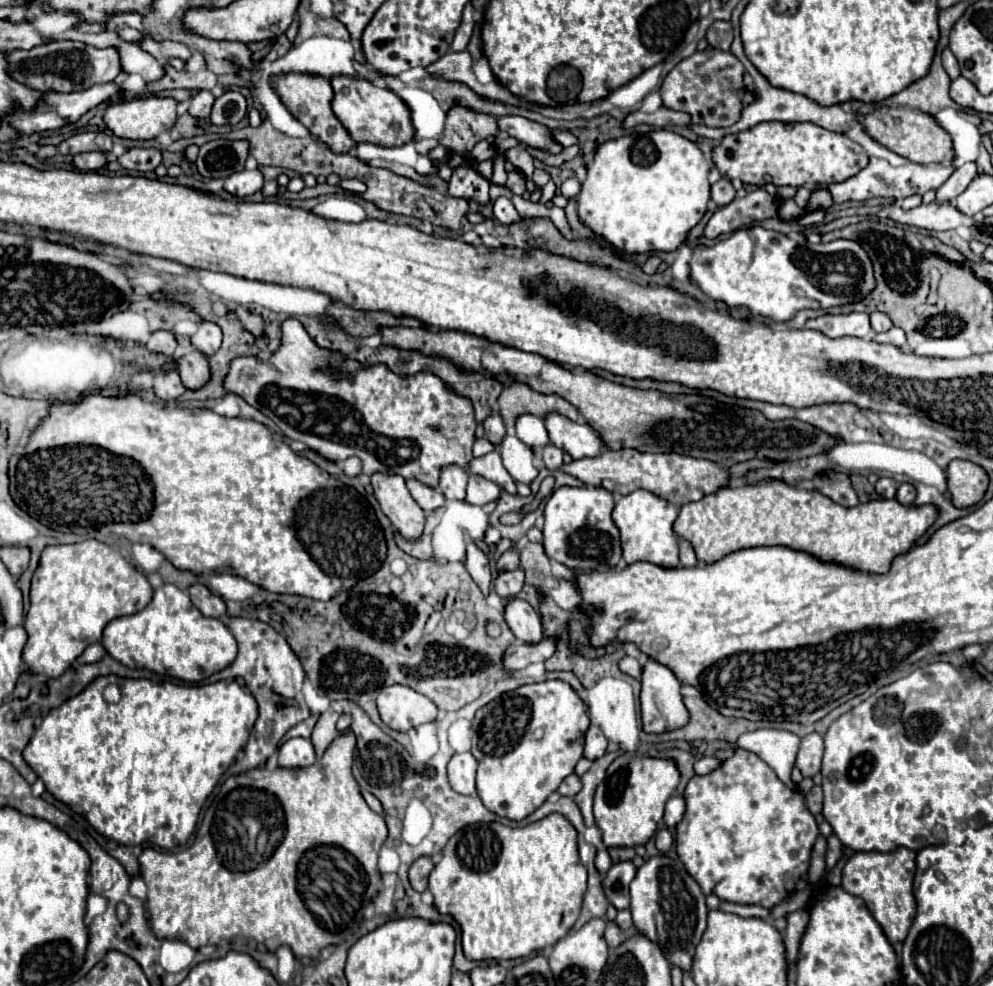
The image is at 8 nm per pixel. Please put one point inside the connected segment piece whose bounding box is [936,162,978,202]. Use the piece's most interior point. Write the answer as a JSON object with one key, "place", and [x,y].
{"place":[961,177]}

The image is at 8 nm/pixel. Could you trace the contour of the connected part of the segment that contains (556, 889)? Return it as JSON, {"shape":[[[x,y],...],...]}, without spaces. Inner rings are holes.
{"shape":[[[550,814],[534,824],[522,826],[522,828],[510,828],[504,826],[500,822],[488,822],[488,824],[470,824],[462,830],[458,830],[446,844],[444,848],[444,856],[442,860],[434,866],[434,870],[430,872],[430,884],[428,890],[434,894],[434,906],[438,908],[438,912],[442,914],[452,914],[456,918],[456,922],[462,928],[462,948],[464,948],[464,956],[468,960],[486,960],[486,958],[494,958],[494,960],[510,960],[510,958],[524,958],[530,956],[536,950],[542,950],[544,946],[552,946],[556,944],[560,938],[564,938],[568,934],[568,930],[574,926],[580,914],[580,906],[582,906],[582,898],[586,892],[586,868],[580,862],[578,856],[578,846],[576,846],[576,830],[574,826],[560,814]]]}

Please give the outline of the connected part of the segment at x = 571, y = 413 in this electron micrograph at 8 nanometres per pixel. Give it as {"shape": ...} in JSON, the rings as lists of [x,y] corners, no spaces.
{"shape":[[[524,382],[506,384],[502,394],[498,396],[498,408],[500,408],[500,414],[506,422],[506,426],[514,426],[516,416],[520,416],[524,412],[536,414],[540,418],[552,410],[556,410],[568,418],[580,416],[578,410],[572,404],[568,404],[562,396],[536,392],[536,390],[528,388],[528,384],[524,384]]]}

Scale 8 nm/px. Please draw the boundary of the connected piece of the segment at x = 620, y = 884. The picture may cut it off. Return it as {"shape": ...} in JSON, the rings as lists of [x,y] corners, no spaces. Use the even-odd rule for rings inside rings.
{"shape":[[[630,860],[616,862],[606,872],[606,876],[602,880],[602,888],[604,888],[604,894],[606,894],[608,902],[614,904],[616,910],[624,910],[624,908],[630,906],[628,884],[632,882],[634,876],[636,876],[636,866]]]}

